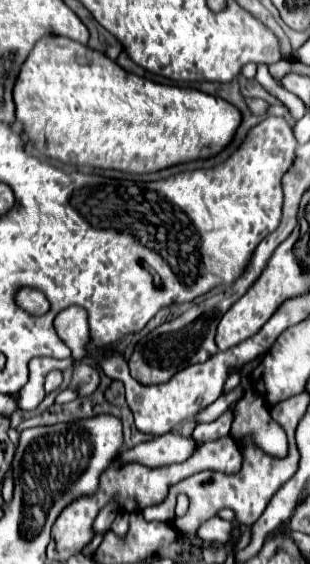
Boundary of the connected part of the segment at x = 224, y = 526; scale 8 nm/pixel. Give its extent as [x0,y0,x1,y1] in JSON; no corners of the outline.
[197,517,231,542]

